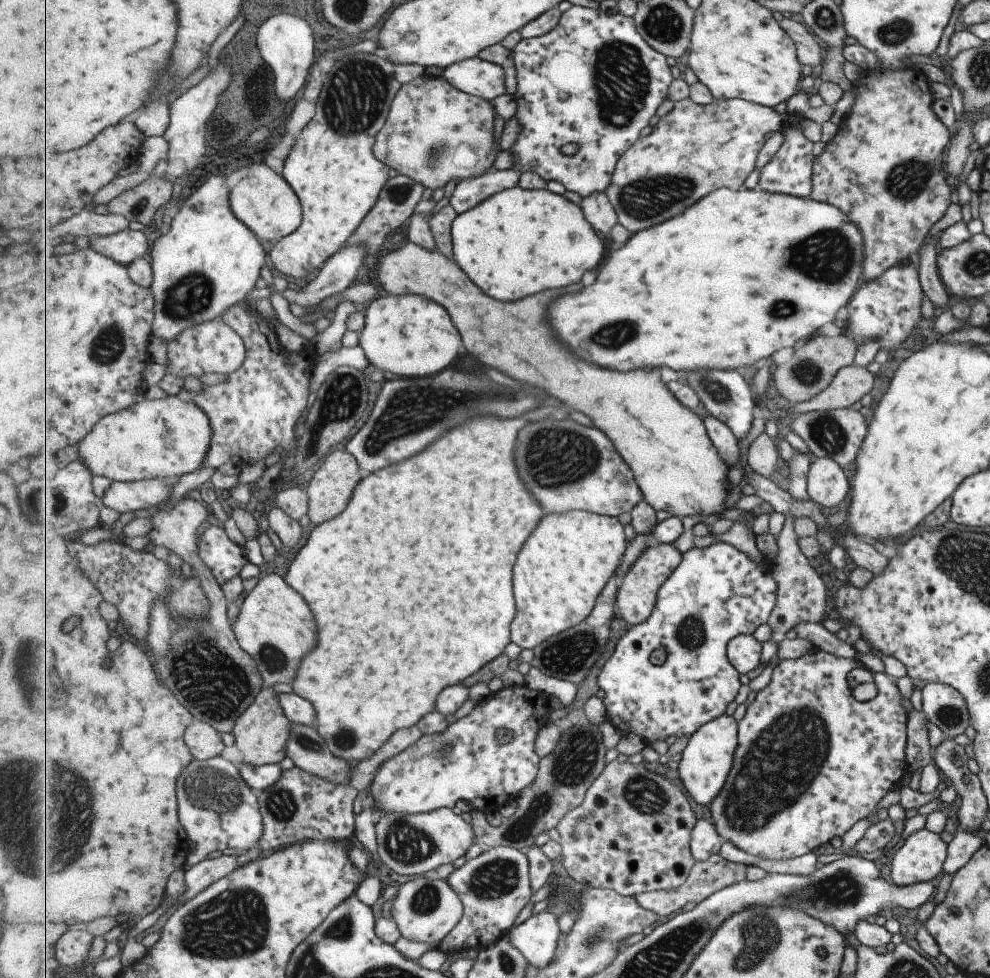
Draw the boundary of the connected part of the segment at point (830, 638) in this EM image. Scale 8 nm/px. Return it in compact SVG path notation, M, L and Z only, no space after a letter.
M802 622L794 629L797 637L810 641L815 648L840 658L857 659L857 650L846 641L840 640L836 634L825 629L821 623Z

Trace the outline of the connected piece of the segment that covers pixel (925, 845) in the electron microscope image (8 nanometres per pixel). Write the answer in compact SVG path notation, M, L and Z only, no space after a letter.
M918 829L896 851L891 863L890 878L898 886L934 880L942 872L947 857L947 844L938 833Z

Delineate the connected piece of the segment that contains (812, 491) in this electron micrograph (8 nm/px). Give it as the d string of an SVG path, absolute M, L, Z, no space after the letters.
M815 457L807 472L810 499L827 512L834 511L840 508L846 496L850 496L849 490L848 478L835 460Z

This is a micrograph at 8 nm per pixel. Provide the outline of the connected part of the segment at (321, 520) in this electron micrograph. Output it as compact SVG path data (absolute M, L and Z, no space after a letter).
M339 447L322 464L306 488L311 496L309 516L316 526L327 523L329 520L340 516L351 503L356 487L366 478L366 472L361 467L359 460L348 448Z

